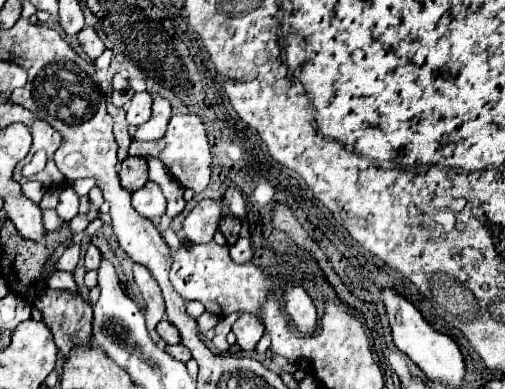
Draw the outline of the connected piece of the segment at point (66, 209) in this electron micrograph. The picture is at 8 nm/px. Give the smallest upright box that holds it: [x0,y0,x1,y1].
[56,186,80,222]

